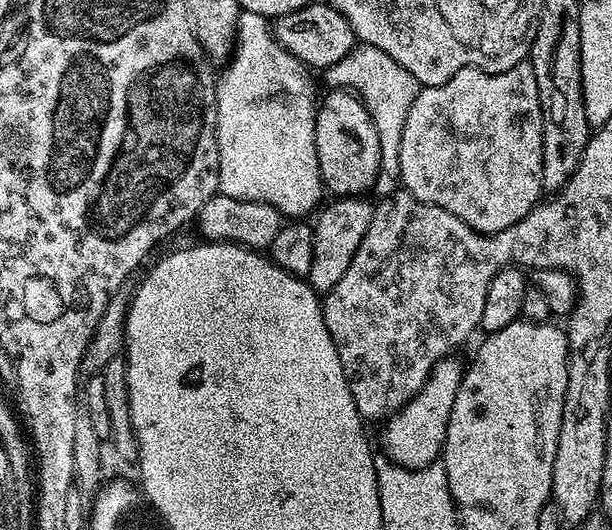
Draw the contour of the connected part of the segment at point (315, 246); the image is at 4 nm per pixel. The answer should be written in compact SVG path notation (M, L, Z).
M365 196L338 197L334 202L323 204L317 214L318 221L313 222L314 242L312 243L312 267L308 278L315 293L325 295L340 283L344 271L348 271L348 263L352 263L352 255L356 255L356 247L360 247L360 239L368 235L368 227L372 223L374 205L366 202Z

